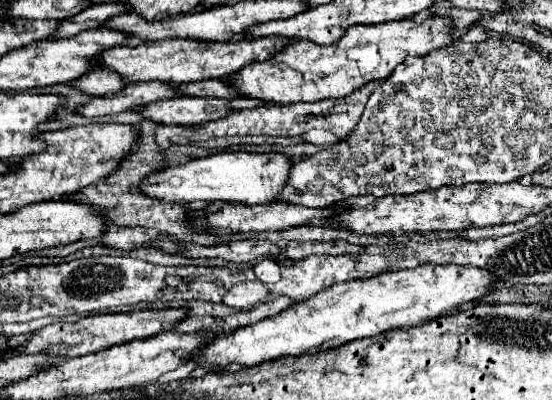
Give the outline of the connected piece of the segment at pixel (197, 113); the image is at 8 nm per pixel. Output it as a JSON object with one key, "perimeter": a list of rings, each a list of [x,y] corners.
{"perimeter":[[[179,96],[163,102],[153,102],[141,108],[145,118],[151,118],[161,124],[207,124],[219,118],[225,118],[231,108],[231,100],[227,98],[195,98],[195,96]]]}

